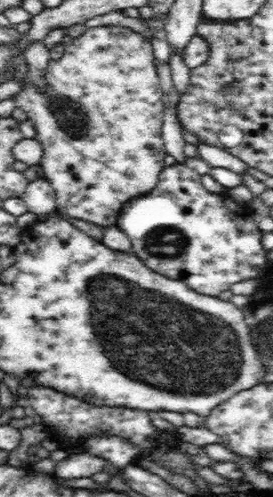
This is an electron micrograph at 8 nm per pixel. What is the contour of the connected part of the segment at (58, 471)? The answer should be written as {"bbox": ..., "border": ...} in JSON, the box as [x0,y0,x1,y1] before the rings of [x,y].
{"bbox":[54,451,116,479],"border":[[[86,451],[69,454],[67,458],[57,462],[54,467],[54,475],[56,478],[81,479],[81,477],[91,477],[106,468],[110,470],[111,476],[116,472],[109,461]]]}

